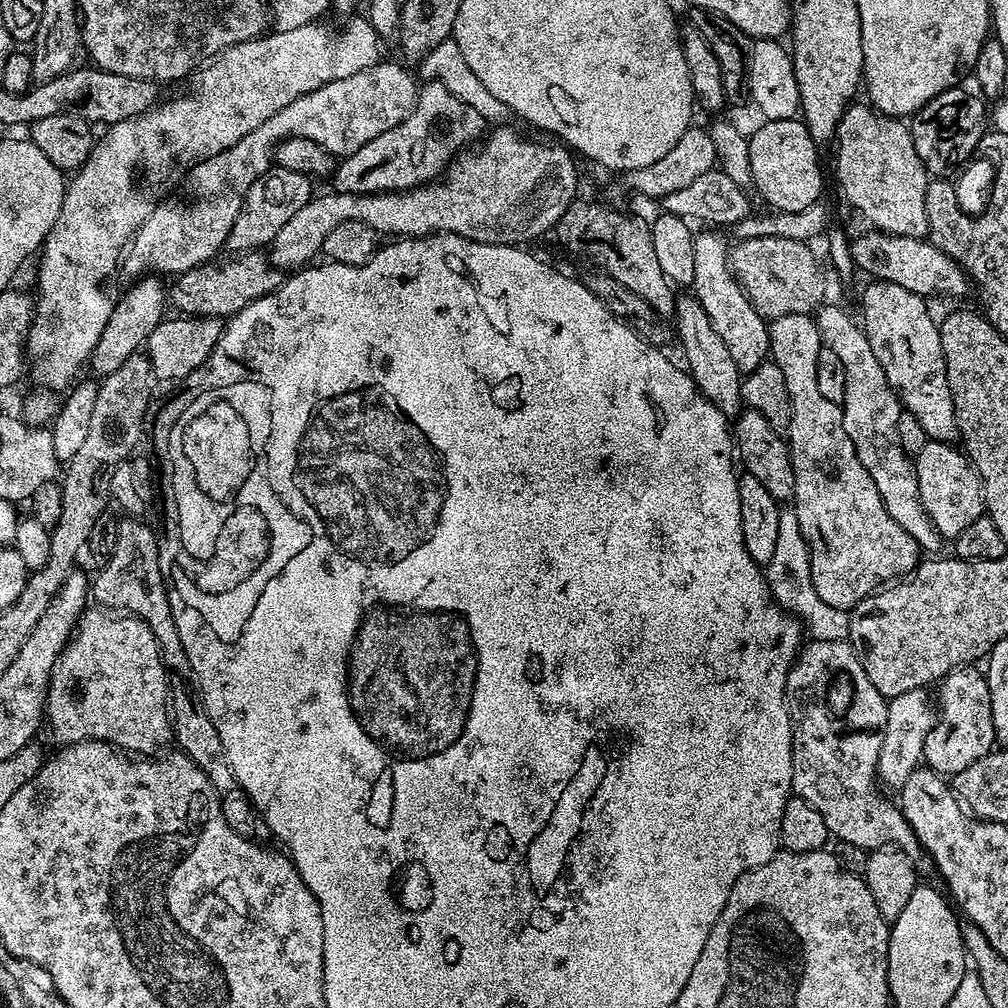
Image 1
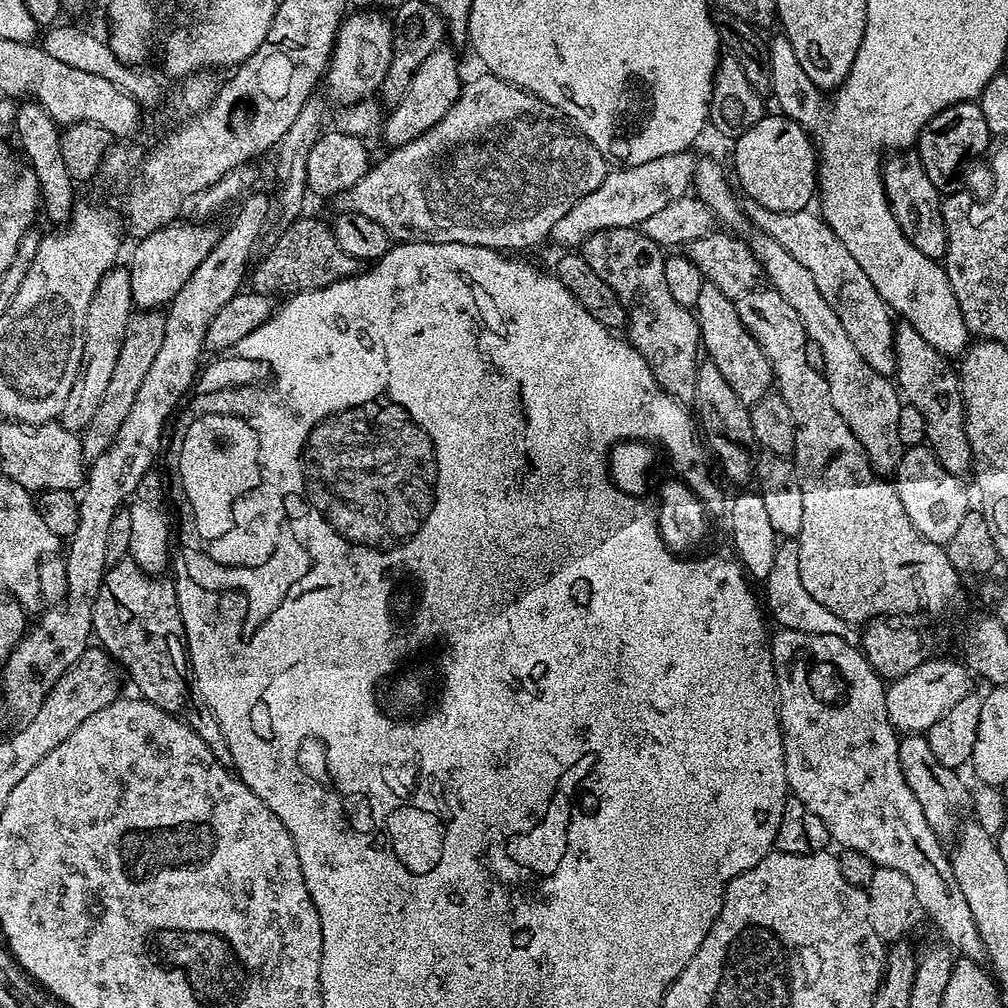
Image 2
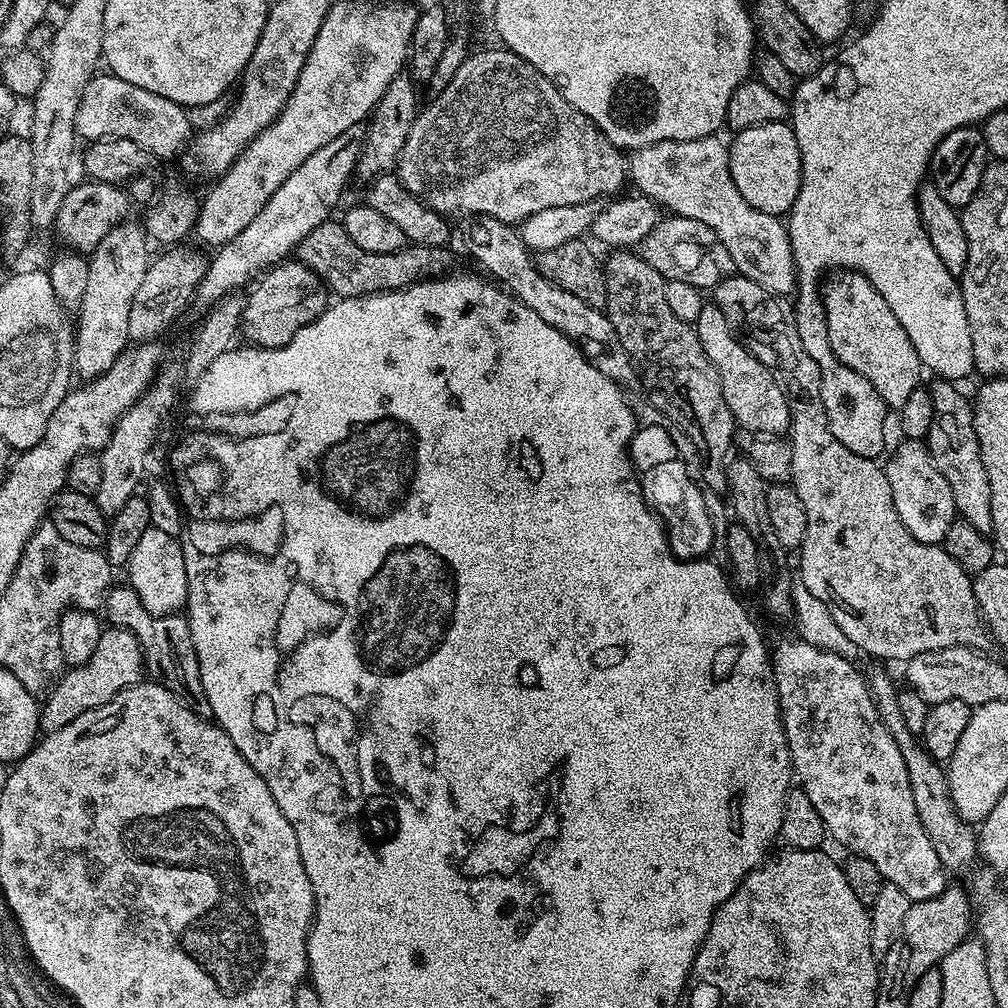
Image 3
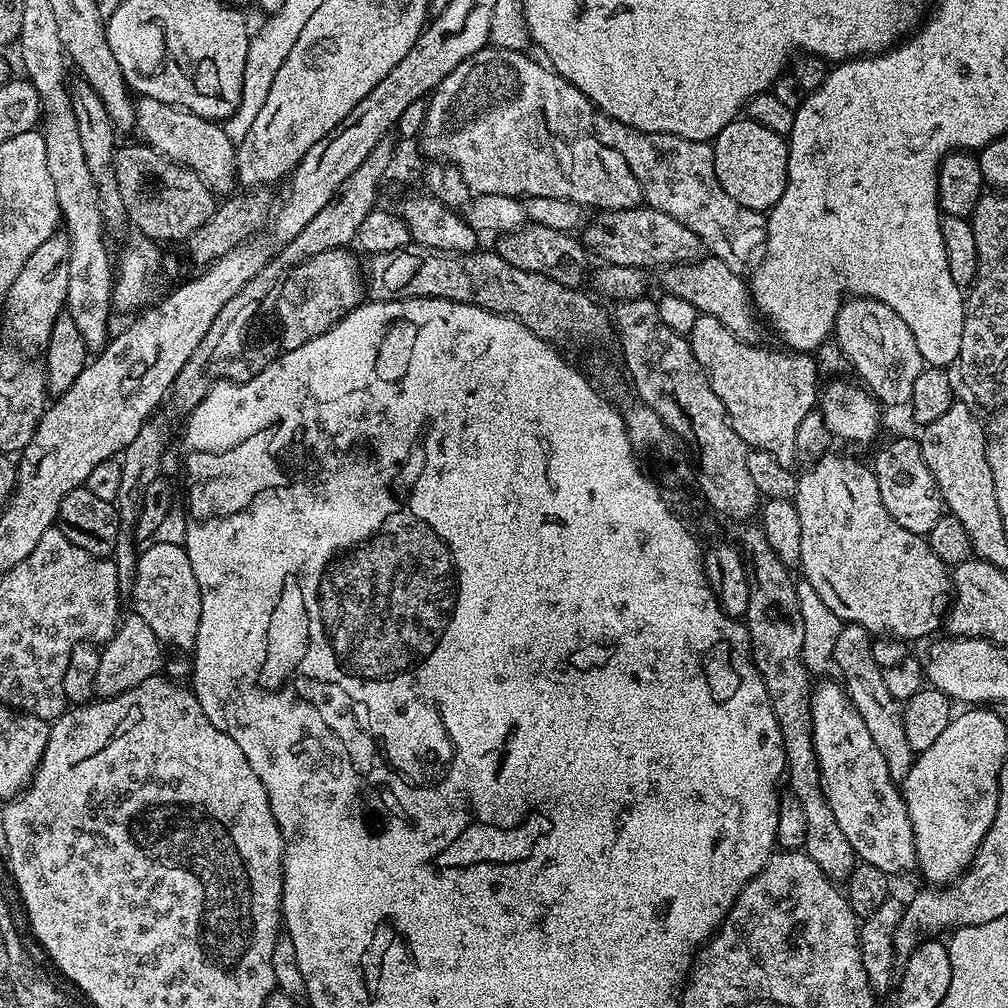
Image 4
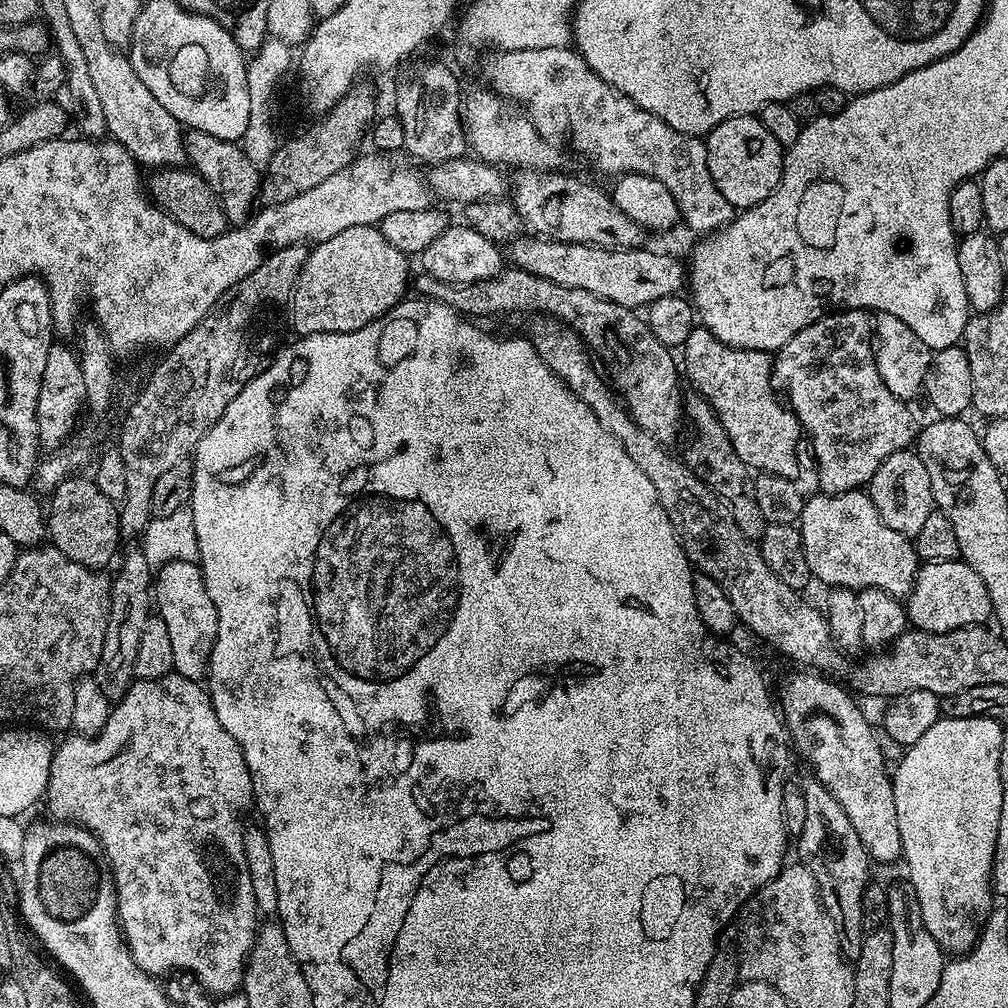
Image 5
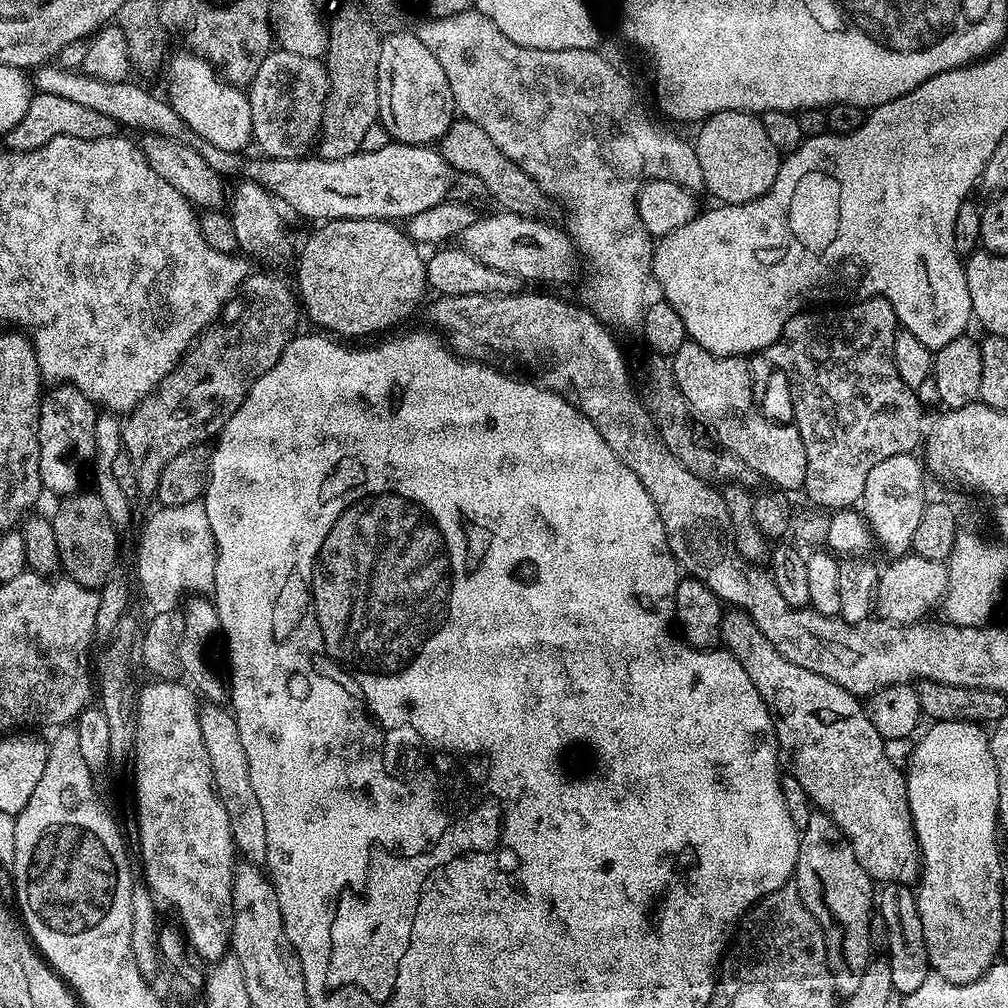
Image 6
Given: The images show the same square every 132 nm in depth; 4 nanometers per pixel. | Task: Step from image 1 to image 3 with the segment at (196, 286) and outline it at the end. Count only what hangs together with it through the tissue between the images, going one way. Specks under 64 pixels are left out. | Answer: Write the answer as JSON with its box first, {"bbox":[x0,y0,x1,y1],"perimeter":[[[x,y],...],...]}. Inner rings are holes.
{"bbox":[294,218,452,300],"perimeter":[[[329,218],[322,221],[294,250],[299,263],[306,265],[328,289],[333,297],[349,300],[359,296],[373,296],[379,292],[393,292],[399,288],[409,288],[421,278],[443,276],[449,271],[452,256],[447,247],[427,248],[421,244],[406,246],[394,254],[370,254],[370,250],[361,250],[346,234],[339,219]]]}

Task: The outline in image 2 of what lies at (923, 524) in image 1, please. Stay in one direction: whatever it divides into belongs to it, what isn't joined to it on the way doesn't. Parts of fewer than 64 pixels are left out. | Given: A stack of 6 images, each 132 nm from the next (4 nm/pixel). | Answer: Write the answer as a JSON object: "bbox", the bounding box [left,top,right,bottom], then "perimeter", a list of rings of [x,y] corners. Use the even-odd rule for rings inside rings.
{"bbox":[750,234,905,474],"perimeter":[[[756,234],[750,240],[750,247],[767,283],[778,294],[782,294],[786,302],[790,302],[798,318],[802,318],[802,326],[815,351],[816,348],[820,351],[819,363],[828,383],[834,410],[842,414],[854,438],[862,442],[862,450],[866,450],[866,458],[872,463],[872,469],[881,474],[895,473],[905,449],[898,438],[898,414],[902,407],[902,396],[897,385],[889,377],[878,374],[878,370],[874,370],[874,366],[870,366],[862,354],[858,354],[858,346],[850,342],[850,334],[846,334],[842,322],[838,322],[838,314],[834,314],[830,302],[822,298],[818,286],[814,286],[814,278],[810,278],[808,271],[794,258],[790,258],[790,254],[786,254],[786,250],[782,250],[774,238]]]}

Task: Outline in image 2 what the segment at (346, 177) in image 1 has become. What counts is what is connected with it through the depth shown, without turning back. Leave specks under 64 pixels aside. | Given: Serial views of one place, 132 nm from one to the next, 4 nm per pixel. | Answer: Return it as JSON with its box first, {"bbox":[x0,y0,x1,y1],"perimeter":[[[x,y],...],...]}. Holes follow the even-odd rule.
{"bbox":[382,46,462,149],"perimeter":[[[441,46],[435,48],[428,57],[422,58],[422,66],[418,66],[414,79],[410,82],[410,87],[401,94],[399,100],[391,105],[392,113],[389,114],[385,122],[384,119],[382,122],[382,128],[384,124],[384,140],[388,143],[387,147],[389,149],[401,148],[406,142],[426,134],[426,130],[430,130],[435,126],[446,114],[446,110],[450,110],[450,106],[454,106],[454,102],[460,96],[462,79],[460,80],[460,68],[456,65],[456,56],[451,50],[453,51],[451,47]]]}

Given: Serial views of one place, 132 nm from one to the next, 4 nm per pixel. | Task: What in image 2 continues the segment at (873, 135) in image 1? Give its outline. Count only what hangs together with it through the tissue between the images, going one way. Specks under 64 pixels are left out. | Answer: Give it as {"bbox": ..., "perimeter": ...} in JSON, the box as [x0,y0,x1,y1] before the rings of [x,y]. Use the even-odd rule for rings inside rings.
{"bbox":[882,150,948,261],"perimeter":[[[904,150],[899,154],[892,154],[885,159],[882,165],[884,173],[884,192],[888,196],[888,204],[892,207],[894,218],[906,234],[906,238],[926,254],[926,258],[943,261],[948,249],[948,235],[942,218],[942,193],[936,189],[934,182],[926,175],[919,155],[912,150]]]}

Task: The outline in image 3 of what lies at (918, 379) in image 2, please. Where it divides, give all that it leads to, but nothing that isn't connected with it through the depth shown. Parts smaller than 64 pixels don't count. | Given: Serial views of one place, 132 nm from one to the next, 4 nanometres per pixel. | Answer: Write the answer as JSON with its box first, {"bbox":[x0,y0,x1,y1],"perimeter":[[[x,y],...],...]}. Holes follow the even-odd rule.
{"bbox":[926,379,994,534],"perimeter":[[[933,379],[930,384],[932,393],[932,401],[936,409],[934,410],[934,418],[930,422],[930,430],[926,437],[926,447],[928,453],[932,456],[934,466],[938,466],[938,470],[946,478],[946,482],[950,482],[950,494],[954,494],[954,506],[956,507],[957,517],[966,522],[970,522],[970,526],[974,526],[974,530],[988,534],[991,533],[994,526],[994,514],[990,514],[990,478],[986,474],[986,466],[982,466],[982,454],[978,446],[978,438],[974,430],[974,418],[972,417],[972,404],[959,392],[957,385],[951,380]]]}

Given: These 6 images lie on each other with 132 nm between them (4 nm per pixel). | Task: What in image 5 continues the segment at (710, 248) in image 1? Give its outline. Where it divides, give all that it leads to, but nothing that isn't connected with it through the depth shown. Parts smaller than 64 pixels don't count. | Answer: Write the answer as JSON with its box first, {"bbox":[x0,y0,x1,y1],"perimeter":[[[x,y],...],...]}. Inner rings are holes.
{"bbox":[682,326,802,477],"perimeter":[[[697,326],[686,338],[682,349],[682,372],[693,384],[695,391],[710,402],[710,406],[718,414],[718,422],[726,430],[730,438],[730,446],[734,446],[734,454],[742,458],[748,467],[757,473],[769,472],[779,476],[795,477],[796,471],[800,468],[800,460],[796,457],[796,447],[802,442],[802,429],[800,419],[796,417],[791,407],[785,406],[776,397],[776,392],[772,389],[774,385],[774,360],[763,348],[735,348],[710,334],[710,330],[703,326]]]}

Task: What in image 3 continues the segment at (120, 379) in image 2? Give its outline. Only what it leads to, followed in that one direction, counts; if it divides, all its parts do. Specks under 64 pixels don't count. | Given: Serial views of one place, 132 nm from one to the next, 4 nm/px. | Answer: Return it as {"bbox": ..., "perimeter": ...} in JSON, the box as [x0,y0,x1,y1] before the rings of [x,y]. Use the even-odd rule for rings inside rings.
{"bbox":[128,246,209,342],"perimeter":[[[172,246],[160,257],[153,259],[146,270],[146,278],[142,278],[142,286],[134,294],[134,302],[130,302],[130,326],[128,339],[132,342],[152,342],[159,332],[164,332],[180,314],[180,307],[196,295],[196,287],[208,269],[209,257],[199,256],[185,246]]]}

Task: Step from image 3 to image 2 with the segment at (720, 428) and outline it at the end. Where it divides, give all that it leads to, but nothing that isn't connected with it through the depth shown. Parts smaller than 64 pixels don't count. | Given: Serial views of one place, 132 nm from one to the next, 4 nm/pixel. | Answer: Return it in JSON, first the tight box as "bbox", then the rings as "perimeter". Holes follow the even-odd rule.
{"bbox":[582,227,702,401],"perimeter":[[[637,227],[611,228],[590,234],[590,238],[586,238],[586,242],[582,245],[582,255],[593,272],[598,274],[602,282],[606,282],[606,286],[614,290],[614,294],[620,299],[627,312],[626,339],[642,356],[658,386],[675,400],[691,401],[702,363],[700,327],[696,321],[695,311],[678,306],[678,302],[674,302],[674,298],[670,295],[664,269],[665,249],[650,238],[646,238],[644,232]]]}

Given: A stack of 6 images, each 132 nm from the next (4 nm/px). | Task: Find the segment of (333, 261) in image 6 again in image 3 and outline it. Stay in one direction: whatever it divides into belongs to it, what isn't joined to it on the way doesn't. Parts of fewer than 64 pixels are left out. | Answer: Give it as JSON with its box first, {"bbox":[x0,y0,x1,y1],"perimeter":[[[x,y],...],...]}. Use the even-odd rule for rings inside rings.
{"bbox":[239,262,330,348],"perimeter":[[[281,262],[267,269],[255,284],[256,289],[247,293],[244,301],[239,331],[248,339],[245,341],[258,348],[286,346],[298,330],[317,320],[330,304],[330,293],[318,274],[299,262]]]}

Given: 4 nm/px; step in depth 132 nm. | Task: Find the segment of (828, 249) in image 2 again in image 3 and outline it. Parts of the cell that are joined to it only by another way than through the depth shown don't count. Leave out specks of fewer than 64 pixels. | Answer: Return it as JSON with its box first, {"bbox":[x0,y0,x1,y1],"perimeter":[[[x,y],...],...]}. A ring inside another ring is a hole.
{"bbox":[822,270,922,409],"perimeter":[[[832,270],[823,281],[822,299],[832,353],[847,371],[862,374],[862,378],[882,394],[882,402],[889,409],[906,406],[906,398],[921,387],[922,365],[914,342],[910,342],[906,330],[902,330],[902,322],[894,318],[894,310],[886,306],[886,298],[882,298],[860,272]]]}

